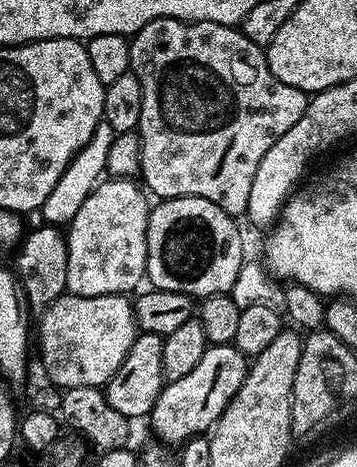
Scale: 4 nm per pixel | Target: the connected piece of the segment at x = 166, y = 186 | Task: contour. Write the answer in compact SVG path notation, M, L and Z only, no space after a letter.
M159 17L158 19L154 19L150 23L146 23L146 27L142 27L138 32L131 34L130 59L132 60L130 66L131 72L135 73L136 78L142 83L142 119L138 126L138 136L140 138L139 176L141 178L144 177L144 181L142 180L143 188L147 190L153 198L156 196L156 199L167 199L169 197L201 197L202 199L210 199L210 203L222 207L222 211L226 211L231 217L239 218L241 215L247 214L248 204L250 203L250 183L254 183L254 171L258 171L258 163L262 163L262 155L266 155L266 151L270 151L270 147L274 147L274 143L278 139L282 139L282 135L286 135L286 131L290 131L290 127L294 127L294 123L298 123L298 119L302 119L302 111L306 111L310 100L309 94L303 93L298 87L290 87L290 83L282 83L282 79L278 79L274 75L274 71L270 71L265 50L248 39L239 28L230 25L219 25L213 21L179 21L173 17Z

